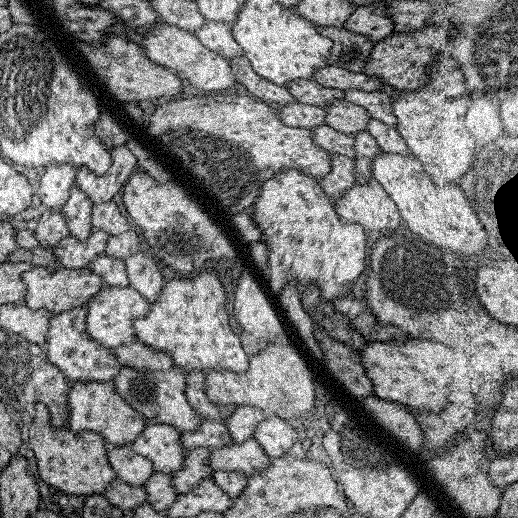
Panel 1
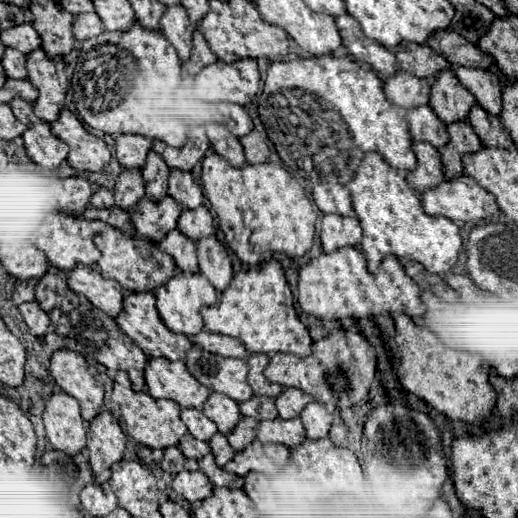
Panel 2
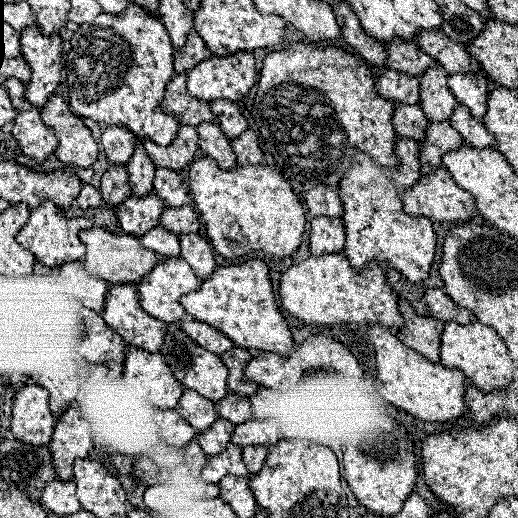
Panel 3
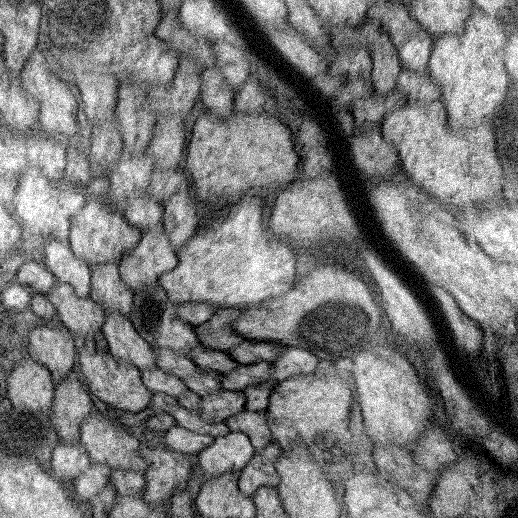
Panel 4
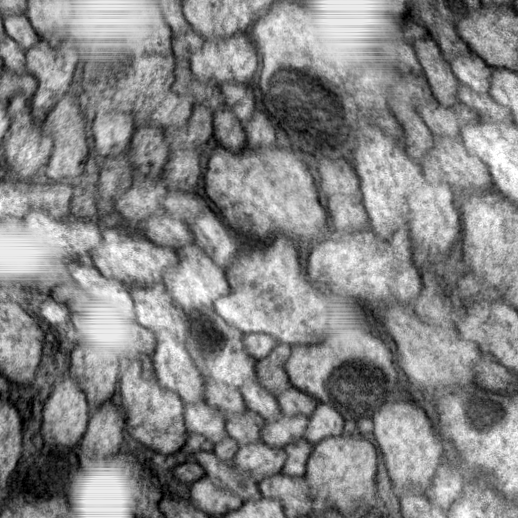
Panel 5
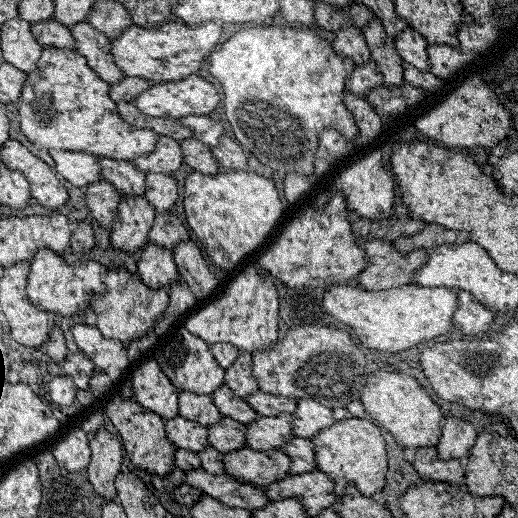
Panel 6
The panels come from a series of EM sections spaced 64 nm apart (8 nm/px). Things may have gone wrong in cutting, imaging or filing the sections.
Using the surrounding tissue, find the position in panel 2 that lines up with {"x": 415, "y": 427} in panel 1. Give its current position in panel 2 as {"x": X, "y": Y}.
{"x": 493, "y": 396}

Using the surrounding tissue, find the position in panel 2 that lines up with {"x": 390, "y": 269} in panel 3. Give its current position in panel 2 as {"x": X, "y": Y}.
{"x": 409, "y": 256}

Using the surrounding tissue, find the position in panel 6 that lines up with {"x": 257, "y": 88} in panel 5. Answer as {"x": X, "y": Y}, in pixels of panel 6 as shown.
{"x": 222, "y": 121}

